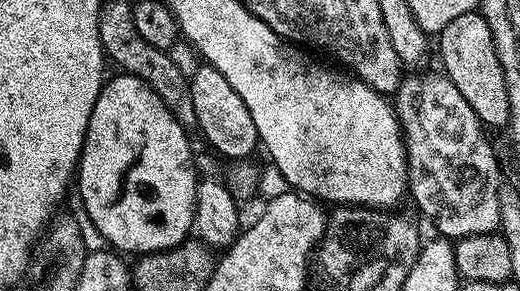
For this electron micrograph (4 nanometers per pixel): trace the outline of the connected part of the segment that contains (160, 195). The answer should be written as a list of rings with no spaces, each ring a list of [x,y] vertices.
[[[114,73],[102,84],[100,97],[88,121],[86,140],[78,159],[76,191],[90,223],[107,239],[111,248],[119,252],[138,251],[139,256],[151,251],[167,251],[185,243],[194,226],[196,189],[200,178],[194,172],[194,155],[184,128],[172,117],[164,101],[140,77]]]

